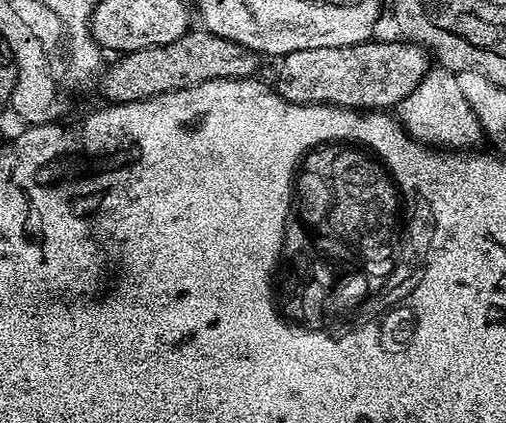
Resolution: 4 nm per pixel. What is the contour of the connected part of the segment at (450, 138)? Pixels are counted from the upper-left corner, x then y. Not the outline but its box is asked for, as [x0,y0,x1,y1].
[398,68,482,150]

